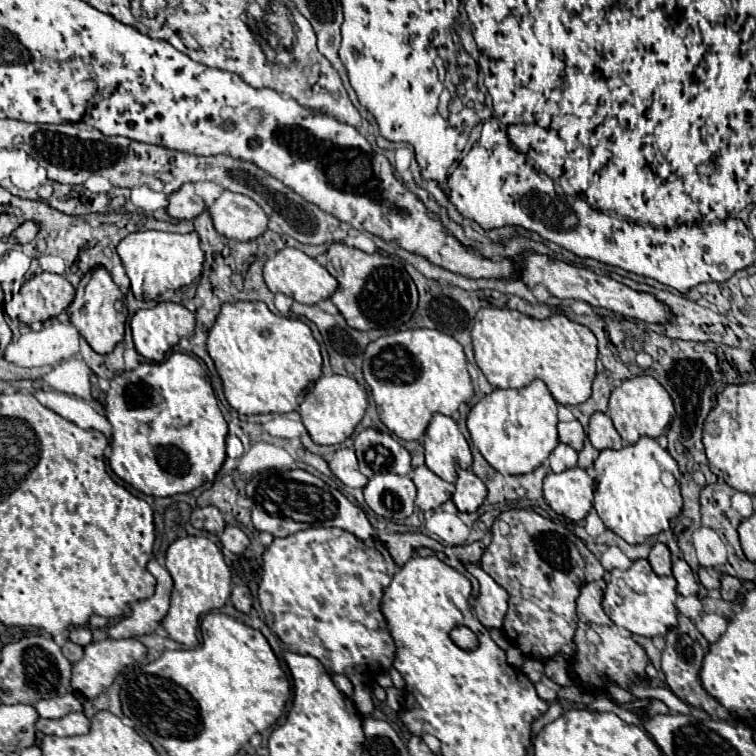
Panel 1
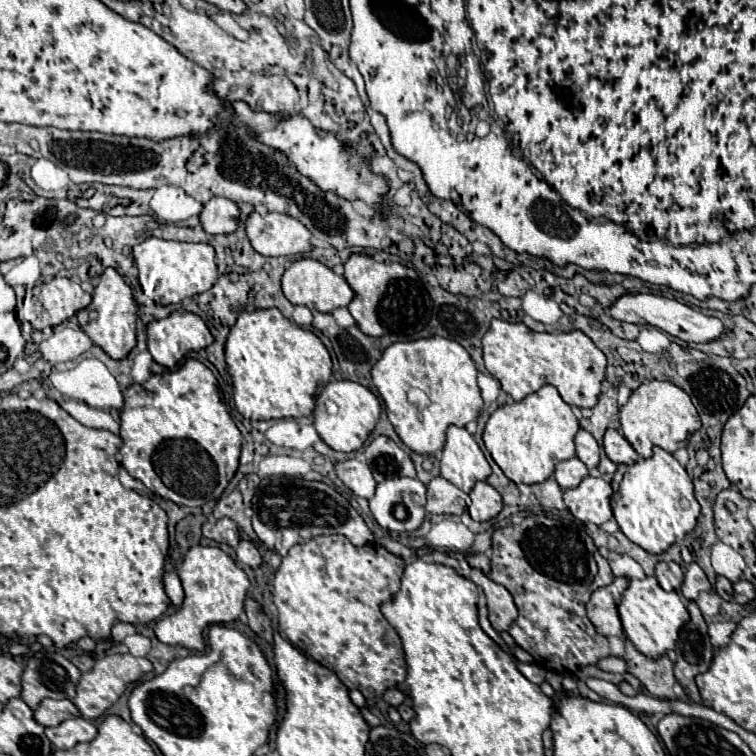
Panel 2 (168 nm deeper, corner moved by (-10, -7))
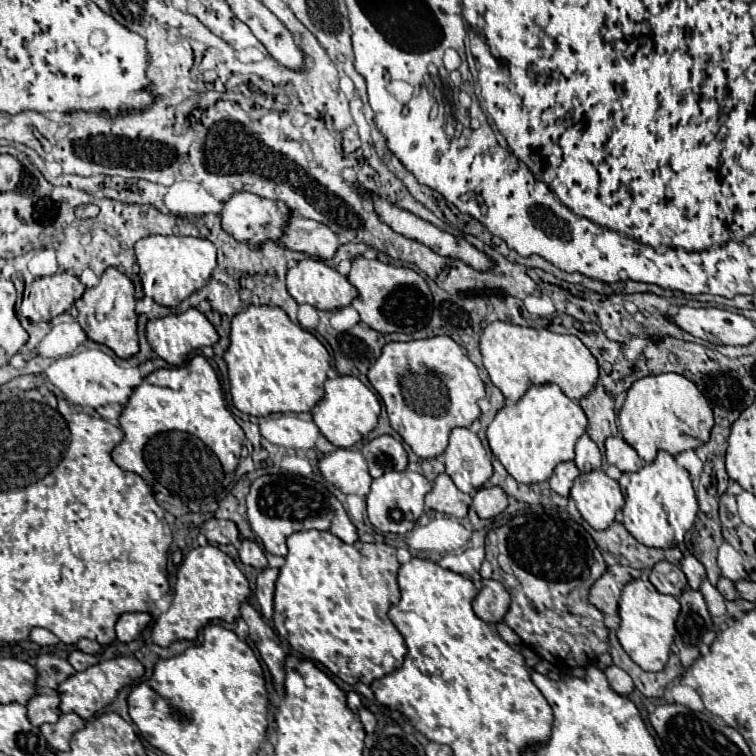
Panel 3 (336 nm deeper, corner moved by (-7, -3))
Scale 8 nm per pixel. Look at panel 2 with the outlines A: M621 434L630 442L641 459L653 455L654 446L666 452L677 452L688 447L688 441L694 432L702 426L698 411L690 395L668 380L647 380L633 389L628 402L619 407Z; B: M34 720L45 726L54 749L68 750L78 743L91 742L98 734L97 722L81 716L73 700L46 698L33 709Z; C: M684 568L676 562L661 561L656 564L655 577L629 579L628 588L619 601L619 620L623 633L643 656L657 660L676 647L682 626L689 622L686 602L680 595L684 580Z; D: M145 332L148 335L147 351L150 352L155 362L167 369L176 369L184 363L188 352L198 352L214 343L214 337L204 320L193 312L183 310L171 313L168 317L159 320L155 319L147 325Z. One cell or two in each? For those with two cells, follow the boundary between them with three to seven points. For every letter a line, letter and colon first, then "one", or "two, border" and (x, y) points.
A: one
B: two, border (80, 716), (66, 718), (56, 725), (45, 727)
C: two, border (655, 577), (657, 582), (667, 591), (676, 590), (679, 592)
D: one

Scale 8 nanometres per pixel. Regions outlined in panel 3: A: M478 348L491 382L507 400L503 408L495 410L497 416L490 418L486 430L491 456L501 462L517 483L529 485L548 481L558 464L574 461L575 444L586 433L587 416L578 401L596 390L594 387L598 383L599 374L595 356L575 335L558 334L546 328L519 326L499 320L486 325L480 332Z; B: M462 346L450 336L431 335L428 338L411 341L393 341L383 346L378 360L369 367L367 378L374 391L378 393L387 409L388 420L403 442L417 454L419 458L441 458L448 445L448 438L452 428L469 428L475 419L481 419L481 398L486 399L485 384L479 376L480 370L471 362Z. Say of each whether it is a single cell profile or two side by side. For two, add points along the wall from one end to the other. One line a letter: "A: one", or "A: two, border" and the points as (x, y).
A: two, border (507, 400), (515, 401), (534, 384), (551, 382), (567, 396), (577, 401)
B: one

